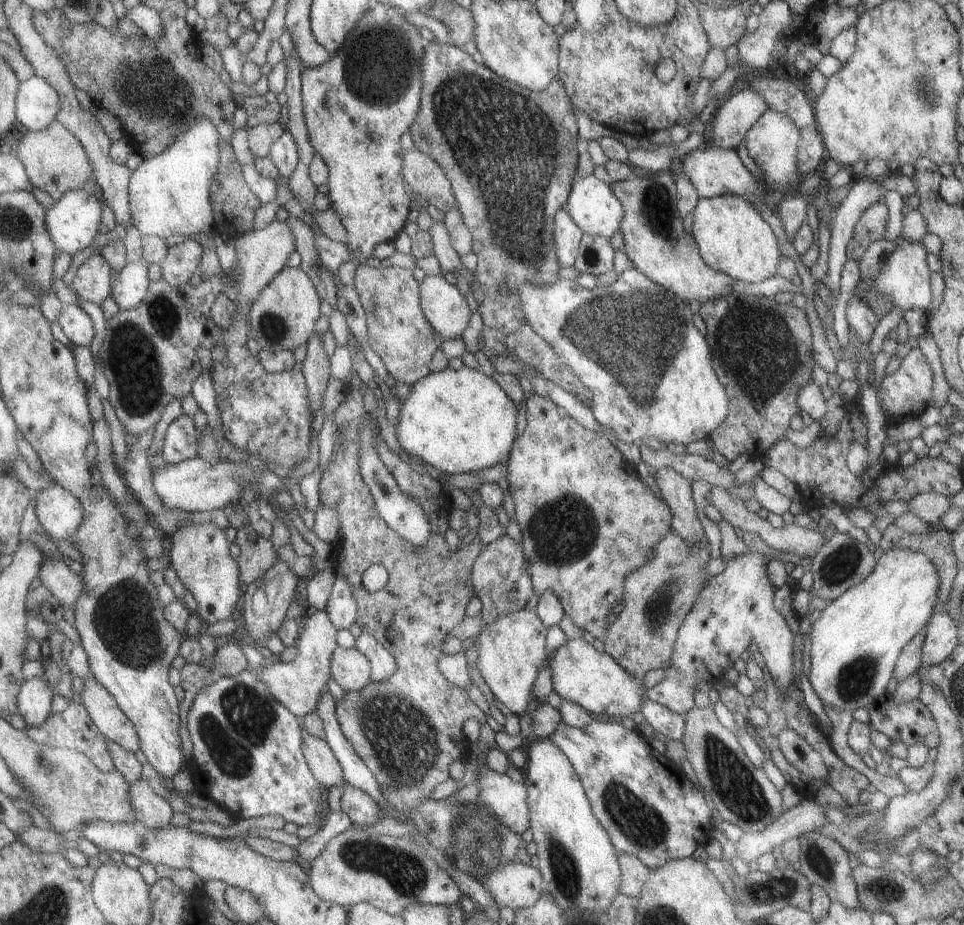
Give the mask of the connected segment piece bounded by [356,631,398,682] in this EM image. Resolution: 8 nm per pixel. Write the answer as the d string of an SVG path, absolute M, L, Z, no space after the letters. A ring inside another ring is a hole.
M362 633L356 639L356 648L369 658L372 665L372 682L382 682L390 678L398 668L395 656L370 633Z

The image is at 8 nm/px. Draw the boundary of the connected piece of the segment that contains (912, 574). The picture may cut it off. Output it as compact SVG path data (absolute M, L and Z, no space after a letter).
M894 549L880 552L871 573L860 583L829 601L809 630L809 686L823 709L853 711L873 705L886 690L894 663L903 646L917 634L932 616L938 592L936 569L921 552Z

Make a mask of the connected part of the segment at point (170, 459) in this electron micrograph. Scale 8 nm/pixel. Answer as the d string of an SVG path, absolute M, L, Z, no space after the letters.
M181 414L169 425L166 460L169 465L198 456L197 428L193 416Z

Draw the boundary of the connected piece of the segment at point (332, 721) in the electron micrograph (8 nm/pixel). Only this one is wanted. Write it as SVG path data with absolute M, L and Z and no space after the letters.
M326 689L316 711L324 723L326 735L324 740L339 760L345 782L368 793L381 806L386 805L386 799L381 793L380 785L374 773L364 764L351 742L342 734L340 721L336 714L336 704L337 700Z

